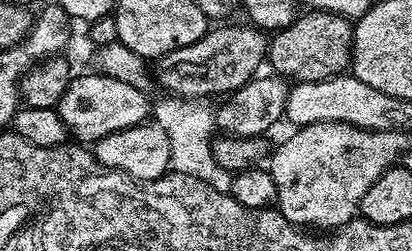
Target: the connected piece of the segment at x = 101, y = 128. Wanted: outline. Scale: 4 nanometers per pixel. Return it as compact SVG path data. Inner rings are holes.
M92 72L83 74L80 78L79 75L72 77L57 109L72 139L83 144L94 144L113 132L121 132L121 128L129 128L148 121L153 110L153 102L147 99L147 96L133 84L125 84L125 80Z

